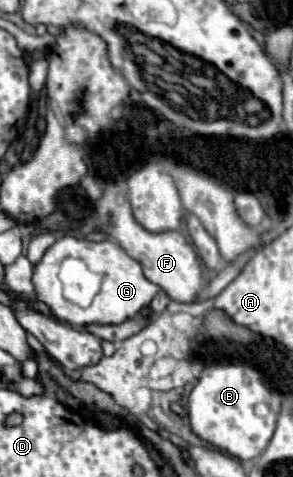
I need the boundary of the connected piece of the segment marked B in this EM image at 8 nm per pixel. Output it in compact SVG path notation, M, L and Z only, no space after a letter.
M248 364L206 366L190 392L188 416L196 436L238 460L256 458L268 446L276 430L276 412L270 408L270 392L260 372Z

